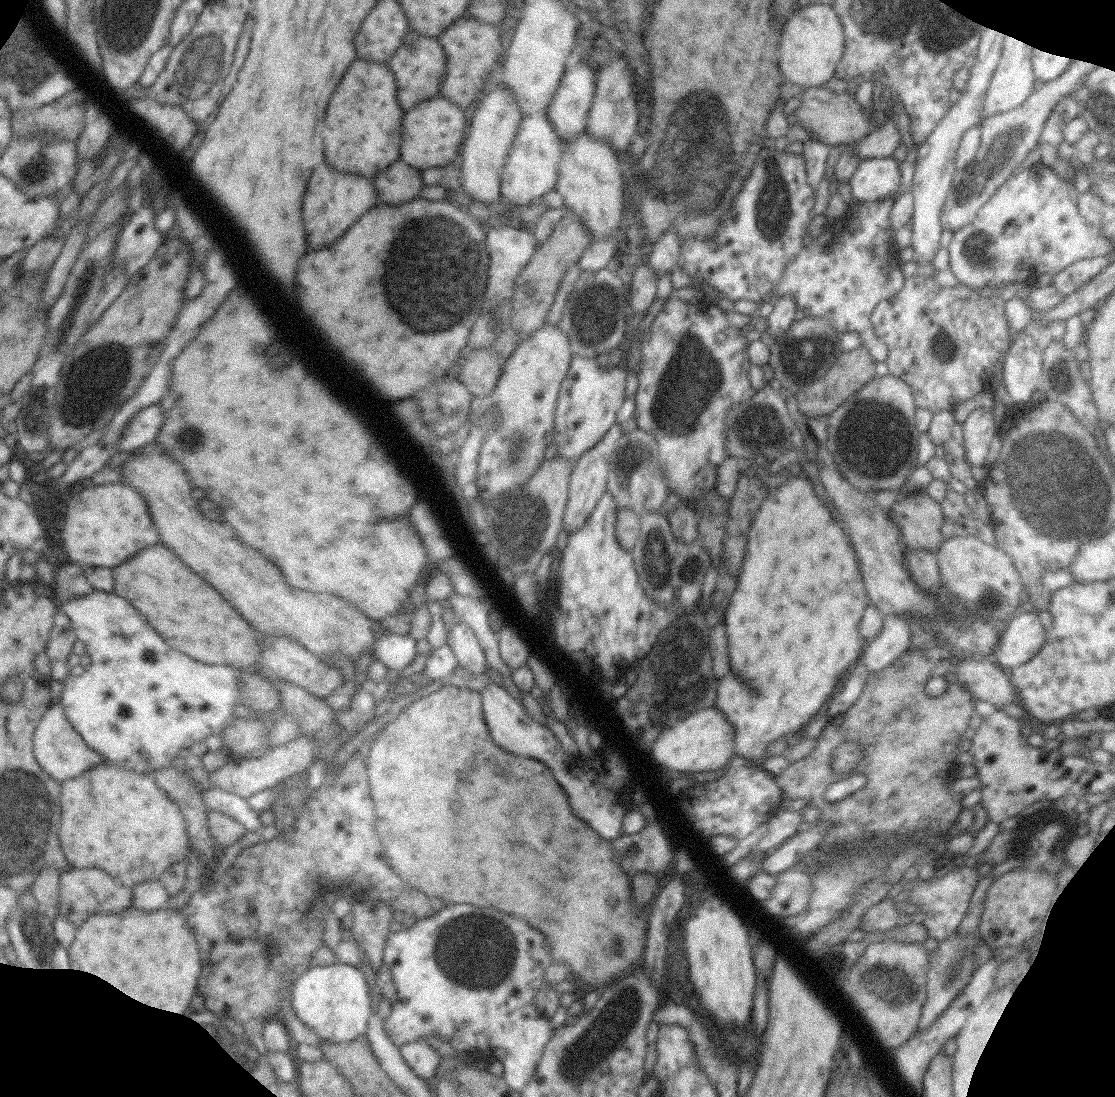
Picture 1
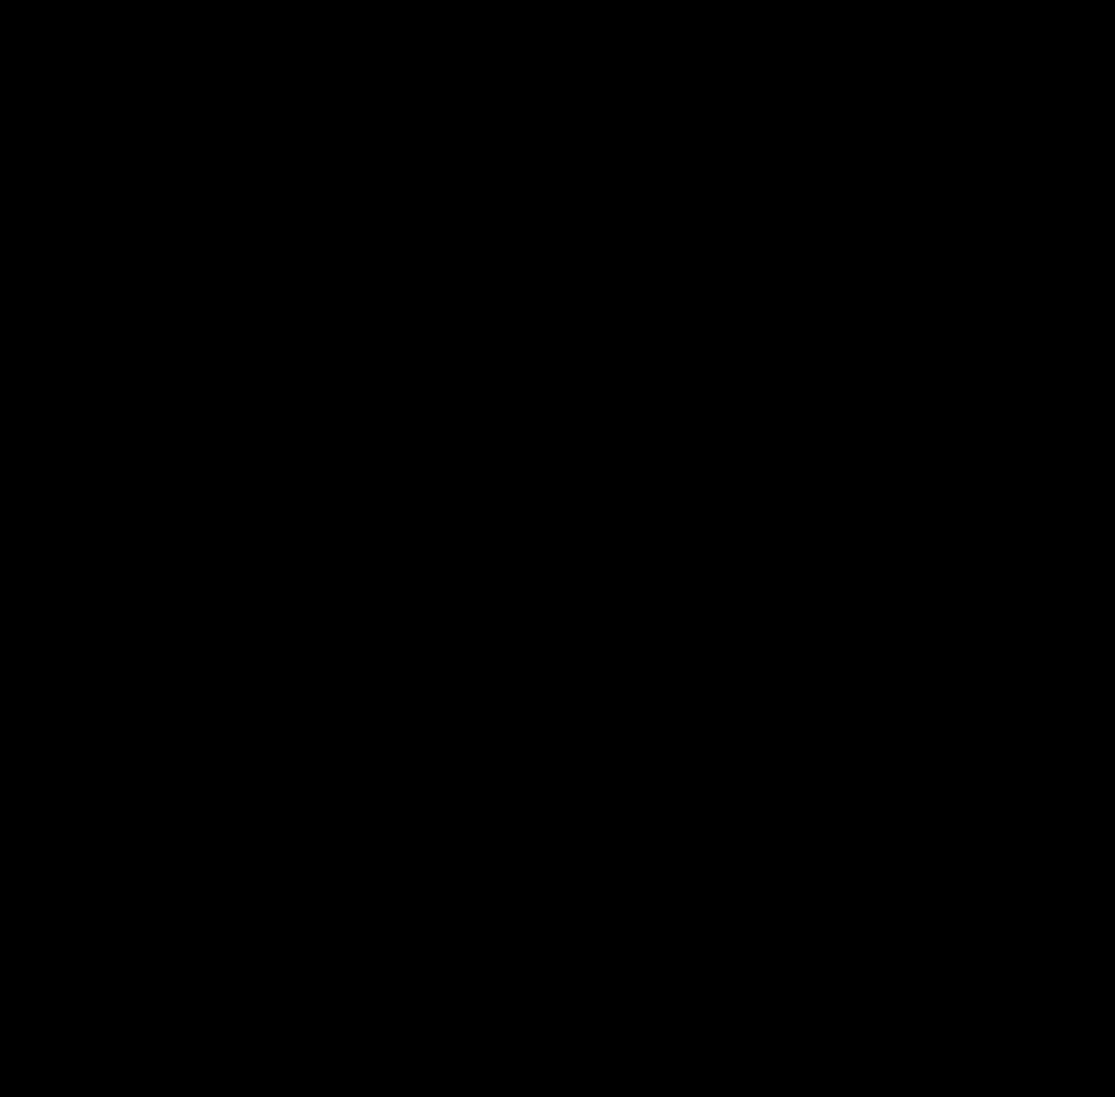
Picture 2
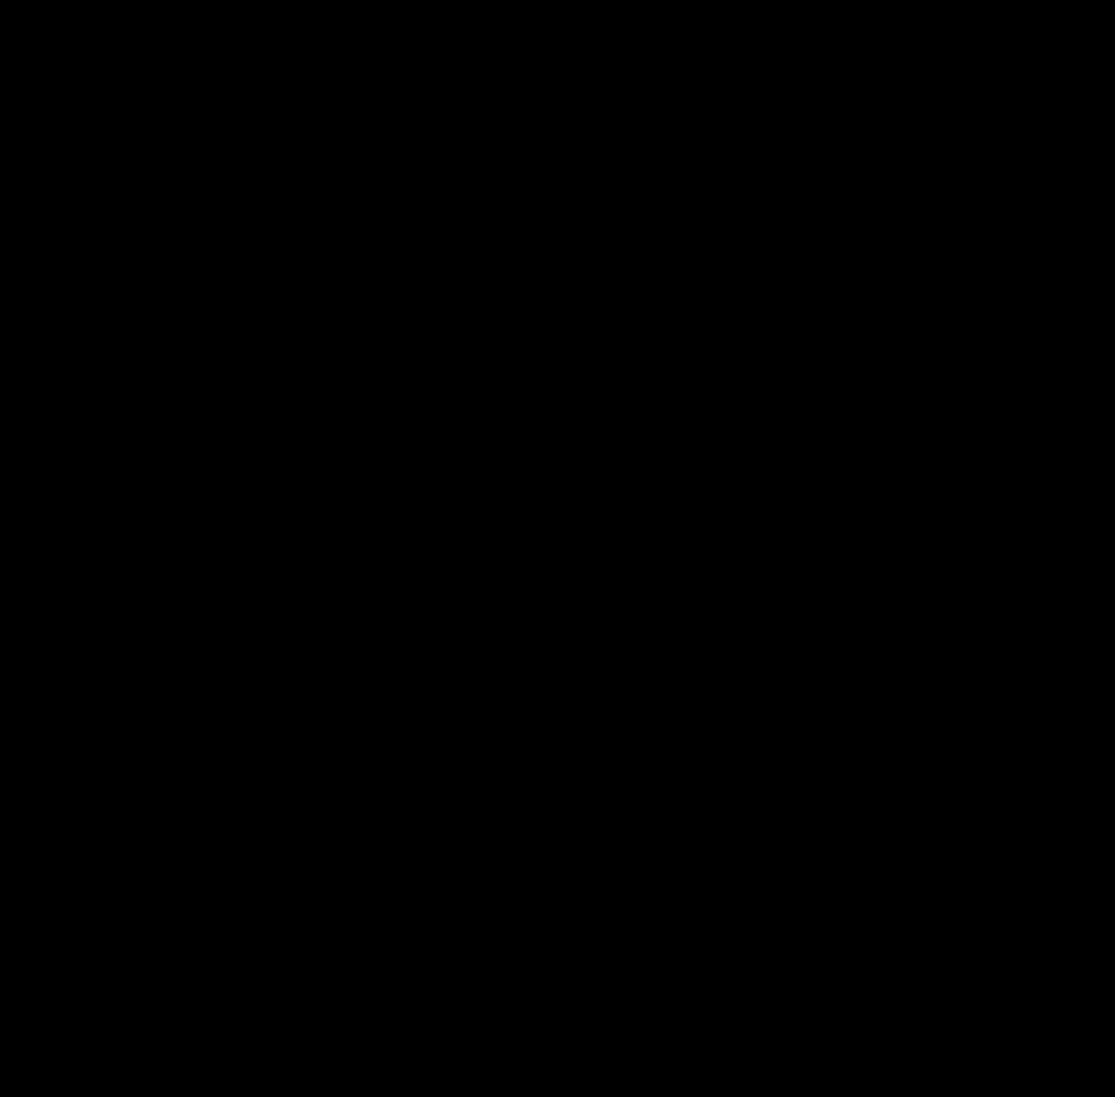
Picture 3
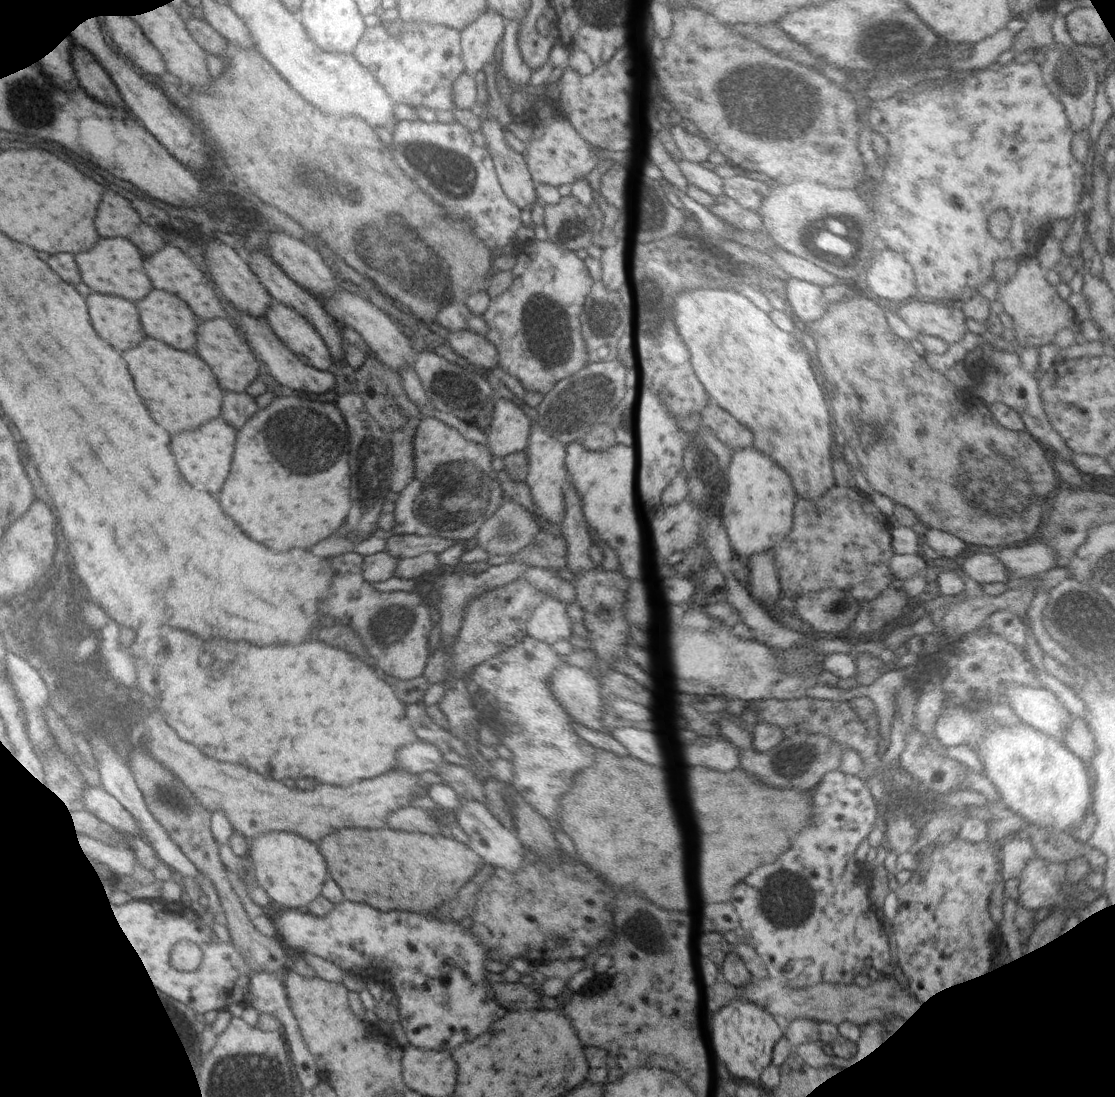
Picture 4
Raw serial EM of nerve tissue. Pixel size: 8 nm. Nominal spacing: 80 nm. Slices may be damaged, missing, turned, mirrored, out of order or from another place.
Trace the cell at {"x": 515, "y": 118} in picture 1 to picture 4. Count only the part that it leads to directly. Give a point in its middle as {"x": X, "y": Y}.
{"x": 285, "y": 366}

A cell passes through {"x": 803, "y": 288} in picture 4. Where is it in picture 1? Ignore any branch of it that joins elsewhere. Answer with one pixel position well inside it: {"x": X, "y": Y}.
{"x": 886, "y": 647}

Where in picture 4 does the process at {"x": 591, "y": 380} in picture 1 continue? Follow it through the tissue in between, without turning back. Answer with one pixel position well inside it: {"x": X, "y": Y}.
{"x": 509, "y": 431}

